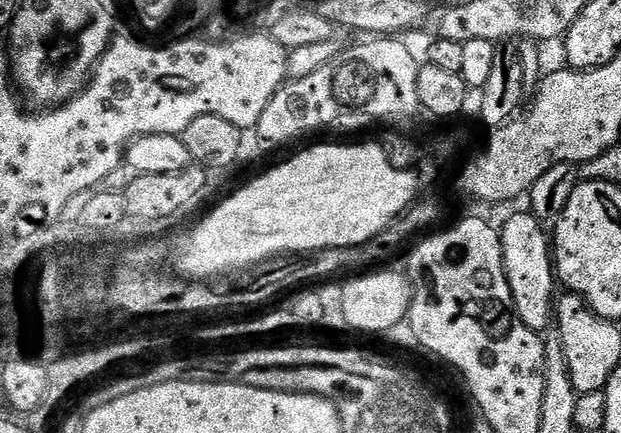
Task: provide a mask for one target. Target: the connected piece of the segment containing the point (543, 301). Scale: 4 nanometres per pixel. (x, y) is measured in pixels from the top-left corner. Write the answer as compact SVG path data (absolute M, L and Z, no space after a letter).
M531 212L516 214L513 218L508 218L500 230L500 247L504 257L504 267L506 268L506 280L510 284L510 292L514 300L514 308L522 324L526 328L537 332L544 332L544 329L554 322L554 299L558 294L558 279L554 269L554 250L550 245L550 234L544 231L545 223Z

